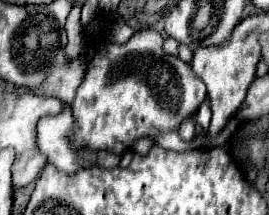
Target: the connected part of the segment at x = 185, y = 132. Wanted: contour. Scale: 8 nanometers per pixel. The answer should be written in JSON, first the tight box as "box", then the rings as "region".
{"box":[178,117,196,141],"region":[[[186,117],[186,119],[182,119],[182,123],[178,125],[178,133],[180,133],[180,137],[182,137],[184,141],[190,141],[190,139],[194,137],[194,125],[196,125],[194,117]]]}

